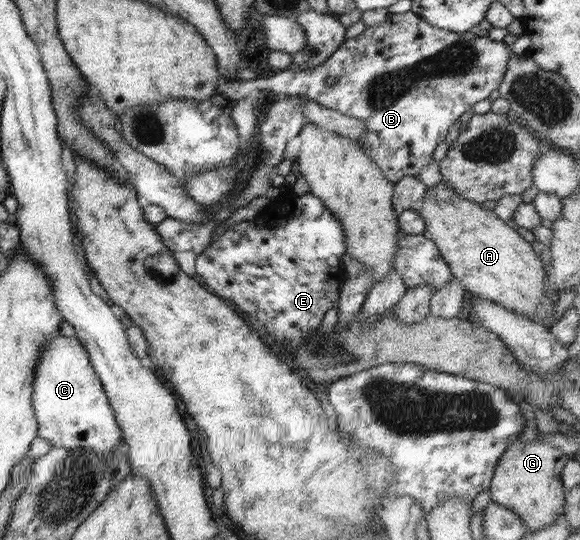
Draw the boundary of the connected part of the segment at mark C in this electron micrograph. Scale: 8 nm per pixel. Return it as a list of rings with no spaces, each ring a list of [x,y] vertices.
[[[59,334],[58,336],[51,338],[48,342],[45,342],[45,344],[43,344],[43,350],[41,350],[41,355],[38,359],[38,364],[34,371],[33,407],[38,423],[38,436],[40,436],[40,438],[44,438],[44,440],[48,440],[52,447],[62,447],[65,448],[66,451],[72,450],[72,448],[92,448],[92,450],[96,452],[96,456],[98,456],[98,458],[105,460],[105,458],[107,458],[107,456],[113,452],[115,447],[121,443],[121,440],[123,440],[121,428],[115,419],[113,408],[110,406],[101,380],[99,379],[99,376],[96,374],[96,371],[92,366],[88,351],[83,347],[83,344],[76,337],[68,337]]]

